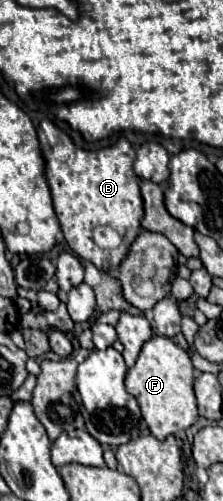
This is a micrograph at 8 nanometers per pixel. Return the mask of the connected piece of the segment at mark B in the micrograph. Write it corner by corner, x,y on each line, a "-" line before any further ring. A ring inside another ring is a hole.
42,120
38,126
40,152
44,158
44,174
52,192
54,210
60,220
66,244
76,256
92,262
100,272
110,276
118,274
122,260
126,258
132,242
140,234
140,222
144,216
140,178
134,174
136,152
126,138
120,138
114,146
102,150
82,150
58,130
50,120
-
98,226
112,226
122,236
122,244
116,250
104,250
96,246
92,232

